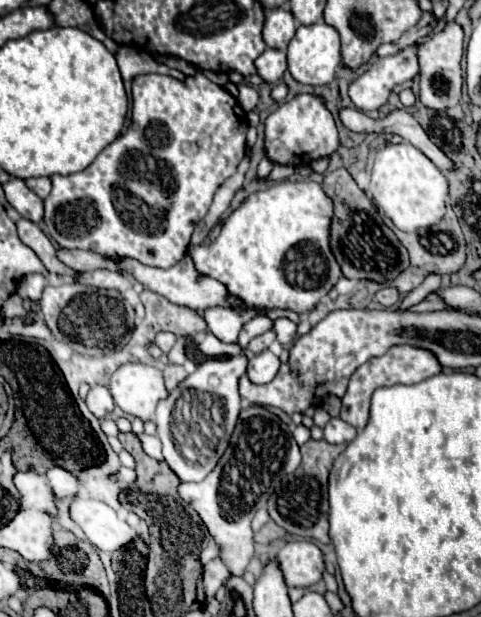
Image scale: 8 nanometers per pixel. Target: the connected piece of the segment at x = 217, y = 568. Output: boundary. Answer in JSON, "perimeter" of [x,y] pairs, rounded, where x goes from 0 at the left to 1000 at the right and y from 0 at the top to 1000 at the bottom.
{"perimeter":[[[447,904],[426,917],[426,930],[422,930],[422,947],[426,947],[426,963],[430,966],[447,966],[447,959],[464,950],[464,943],[476,937],[476,924],[468,921],[468,914]]]}

